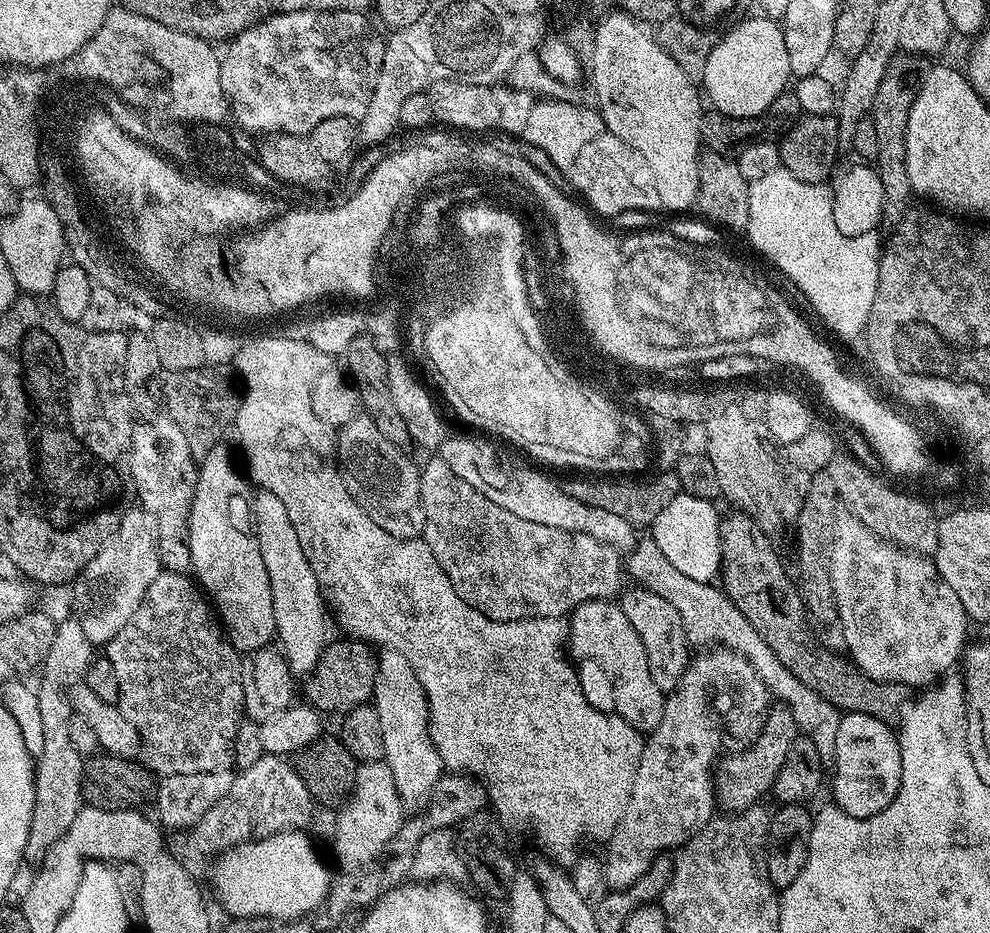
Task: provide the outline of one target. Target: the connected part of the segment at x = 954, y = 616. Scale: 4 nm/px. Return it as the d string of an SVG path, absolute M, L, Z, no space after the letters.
M844 510L837 515L836 525L834 526L834 550L830 550L830 579L834 581L838 628L844 631L844 644L848 647L846 649L847 655L856 667L870 678L882 682L904 683L911 690L923 690L949 675L955 669L952 667L955 664L957 667L961 663L964 649L970 640L970 637L968 637L970 621L962 602L958 602L958 594L954 594L954 590L950 590L950 586L946 586L946 582L940 577L940 572L936 569L935 563L929 557L914 552L906 552L903 548L898 548L895 544L880 539L858 517Z

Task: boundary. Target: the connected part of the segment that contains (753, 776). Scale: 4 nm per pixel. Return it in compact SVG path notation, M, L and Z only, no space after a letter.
M773 703L764 718L764 727L759 729L756 745L723 761L718 772L718 791L716 803L725 813L745 812L757 803L759 796L768 796L772 791L772 783L778 778L778 770L782 770L782 762L786 762L786 754L790 754L790 746L794 746L798 729L794 722L792 709L786 704Z

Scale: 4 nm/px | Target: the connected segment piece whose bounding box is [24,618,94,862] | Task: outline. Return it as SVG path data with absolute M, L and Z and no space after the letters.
M69 618L69 620L59 621L56 624L56 636L52 639L51 646L48 647L48 654L44 657L42 673L44 677L40 680L40 688L35 689L38 698L38 714L42 714L42 754L35 761L36 766L36 801L34 802L34 818L30 822L30 838L26 838L26 850L24 851L25 861L43 862L46 854L70 830L74 818L78 818L81 808L85 807L84 799L84 766L85 757L74 750L74 742L70 742L70 722L74 715L74 709L69 696L68 676L75 672L87 673L89 664L94 659L94 645L82 634L82 626L79 620Z

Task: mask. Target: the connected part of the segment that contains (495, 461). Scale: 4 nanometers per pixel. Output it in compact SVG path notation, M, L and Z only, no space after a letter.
M449 435L440 445L438 456L450 466L450 470L454 470L454 474L458 474L458 478L462 478L462 482L470 482L470 486L486 494L490 502L498 502L502 510L510 510L510 514L518 514L518 518L526 518L526 522L586 534L617 550L631 550L636 544L637 529L626 522L626 518L613 514L611 510L601 510L598 506L586 506L586 502L578 502L578 498L570 498L563 486L555 484L546 473L528 464L519 464L514 457L507 456L498 445L488 440L479 440L476 436Z

